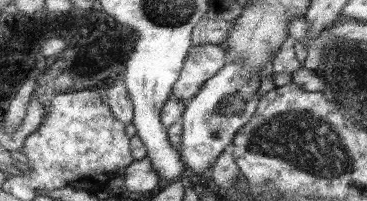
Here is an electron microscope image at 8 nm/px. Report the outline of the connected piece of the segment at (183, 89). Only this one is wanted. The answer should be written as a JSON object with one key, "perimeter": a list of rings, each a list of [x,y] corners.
{"perimeter":[[[193,45],[186,58],[185,68],[173,87],[173,95],[187,102],[194,99],[204,83],[226,67],[226,52],[223,45]]]}

